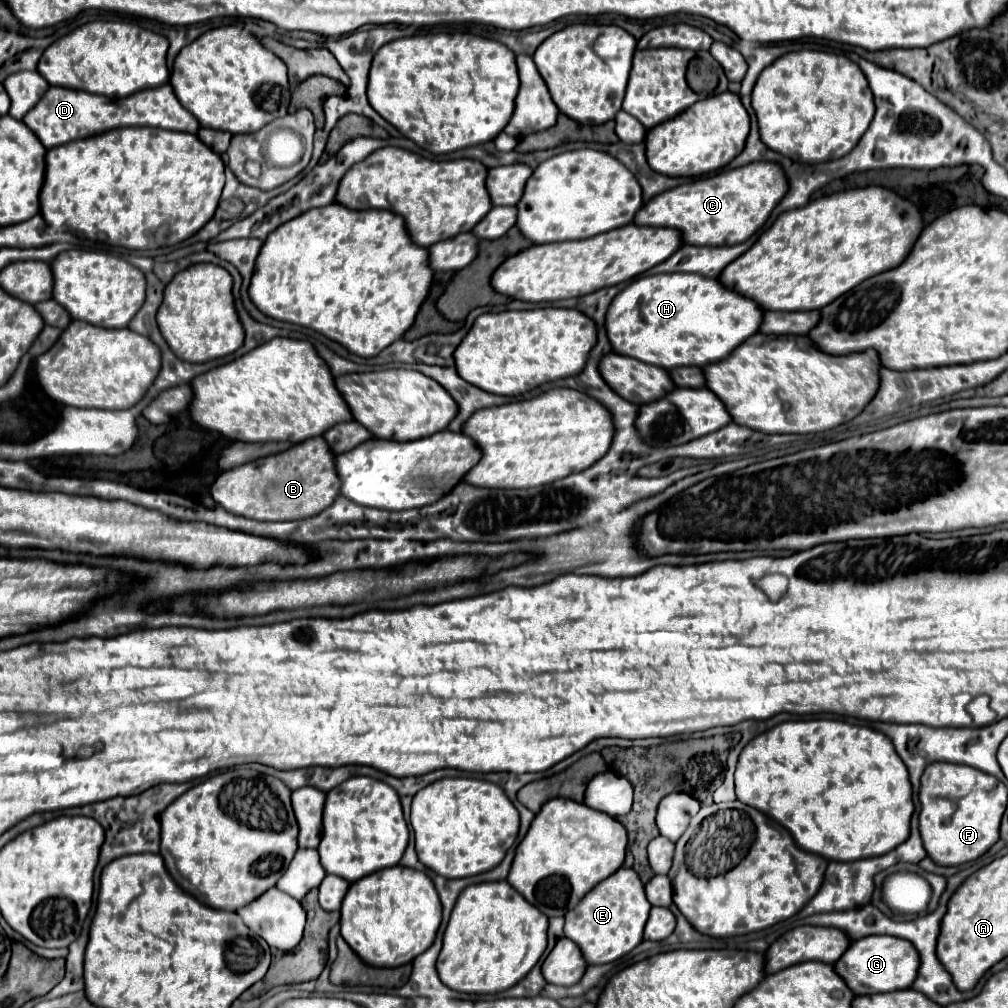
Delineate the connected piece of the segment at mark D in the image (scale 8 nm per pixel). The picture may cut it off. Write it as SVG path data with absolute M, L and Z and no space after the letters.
M170 84L152 88L152 90L140 90L120 100L88 94L82 90L50 86L46 94L40 98L40 102L22 118L22 122L38 136L38 140L48 150L78 138L88 138L88 136L94 136L112 128L124 128L124 126L152 126L152 128L180 130L180 132L192 132L192 134L196 134L196 130L200 128L198 120L178 102Z

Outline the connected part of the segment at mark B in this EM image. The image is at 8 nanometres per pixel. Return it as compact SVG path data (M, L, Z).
M322 436L308 438L284 452L242 464L222 472L210 486L212 498L232 514L252 520L300 520L328 508L340 494L340 478L334 468L334 454Z

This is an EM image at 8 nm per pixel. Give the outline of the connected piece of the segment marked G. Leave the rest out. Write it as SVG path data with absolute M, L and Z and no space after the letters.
M866 936L850 942L848 950L840 956L838 962L834 962L834 970L850 986L850 990L860 996L910 988L916 978L918 962L918 952L910 942L894 936Z

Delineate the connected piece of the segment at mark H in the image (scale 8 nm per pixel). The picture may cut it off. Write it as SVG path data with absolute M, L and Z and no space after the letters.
M656 274L642 276L628 284L608 306L606 312L606 334L612 344L612 350L636 358L646 364L660 368L678 368L678 366L708 366L712 362L724 360L738 344L752 336L756 326L760 326L762 310L754 300L748 300L728 288L718 280L700 278L698 274Z

